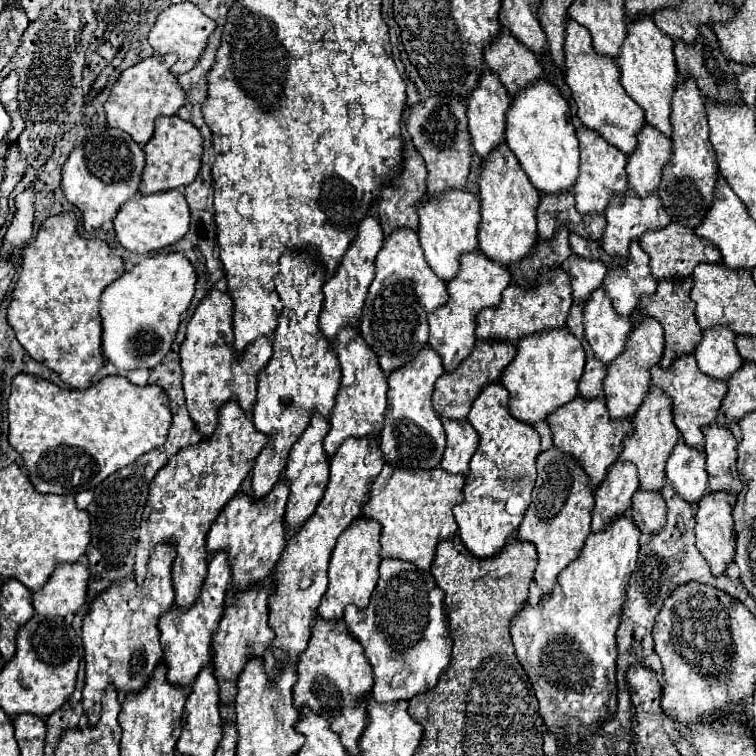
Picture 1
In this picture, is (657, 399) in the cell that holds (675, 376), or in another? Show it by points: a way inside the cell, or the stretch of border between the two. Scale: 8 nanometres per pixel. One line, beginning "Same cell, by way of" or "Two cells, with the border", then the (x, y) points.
Two cells, with the border (651, 386), (662, 389), (671, 397), (673, 420), (683, 437), (683, 442)

